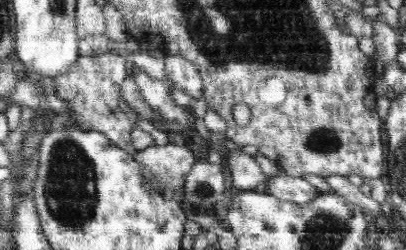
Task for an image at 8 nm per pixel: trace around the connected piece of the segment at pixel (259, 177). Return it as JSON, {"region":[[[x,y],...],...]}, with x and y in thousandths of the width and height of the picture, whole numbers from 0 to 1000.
{"region":[[[567,588],[559,660],[574,716],[571,748],[589,760],[623,760],[655,716],[653,688],[633,656],[631,632],[599,612],[591,588]]]}

